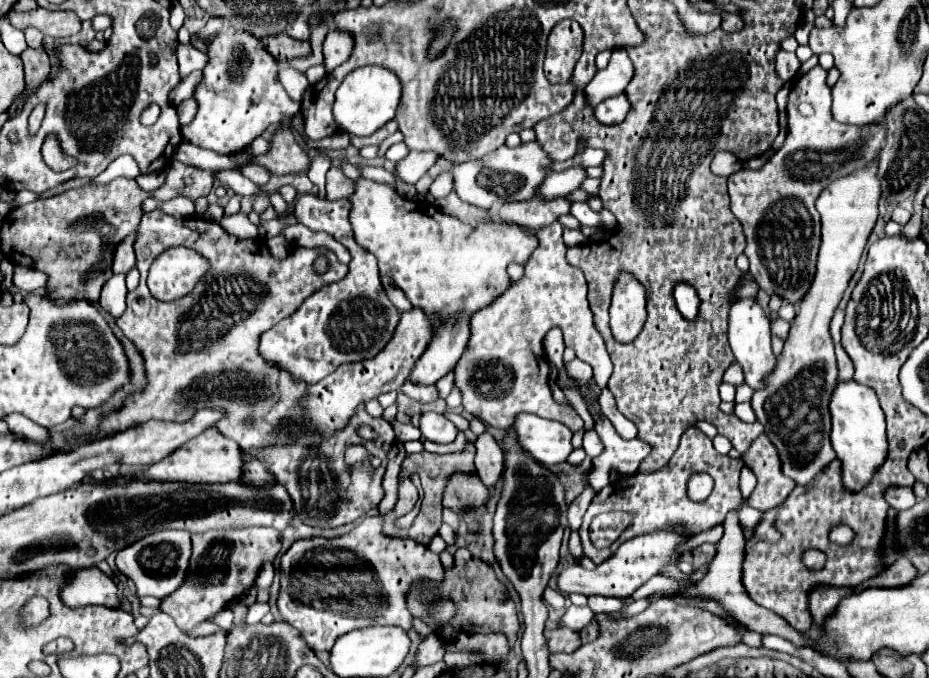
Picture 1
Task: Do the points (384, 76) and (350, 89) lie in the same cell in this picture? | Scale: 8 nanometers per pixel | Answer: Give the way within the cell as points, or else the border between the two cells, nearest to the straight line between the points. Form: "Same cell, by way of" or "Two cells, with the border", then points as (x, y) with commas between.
Same cell, by way of (367, 85)

